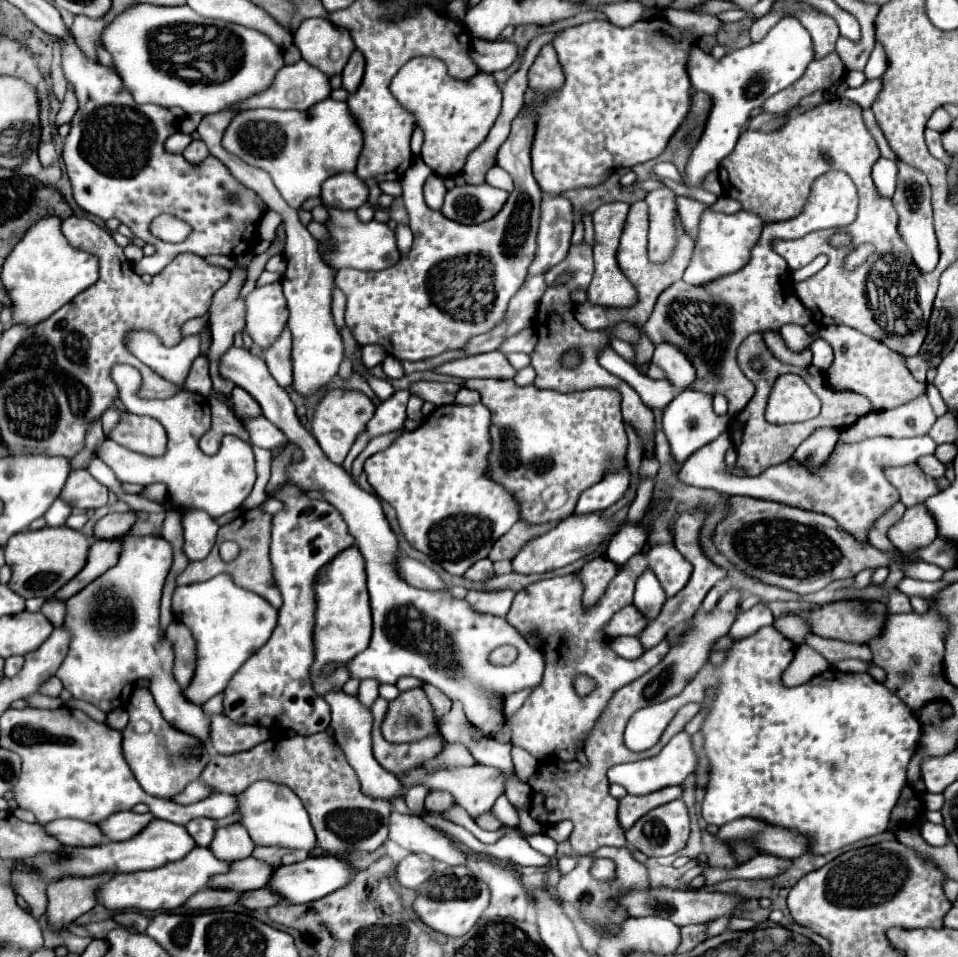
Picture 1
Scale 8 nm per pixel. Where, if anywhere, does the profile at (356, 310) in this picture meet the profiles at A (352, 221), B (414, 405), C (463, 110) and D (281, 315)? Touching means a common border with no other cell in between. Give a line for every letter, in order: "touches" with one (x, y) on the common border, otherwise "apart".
A: touches (370, 270)
B: apart
C: touches (426, 164)
D: apart

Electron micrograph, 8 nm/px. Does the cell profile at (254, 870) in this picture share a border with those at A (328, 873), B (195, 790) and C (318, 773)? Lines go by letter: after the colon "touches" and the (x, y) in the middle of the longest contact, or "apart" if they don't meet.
A: touches (269, 877)
B: apart
C: apart

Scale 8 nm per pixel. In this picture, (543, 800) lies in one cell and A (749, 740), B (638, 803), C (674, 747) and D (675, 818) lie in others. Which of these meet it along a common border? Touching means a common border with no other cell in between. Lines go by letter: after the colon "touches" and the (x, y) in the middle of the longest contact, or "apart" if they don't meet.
A: touches (654, 704)
B: touches (617, 818)
C: touches (640, 759)
D: touches (625, 838)

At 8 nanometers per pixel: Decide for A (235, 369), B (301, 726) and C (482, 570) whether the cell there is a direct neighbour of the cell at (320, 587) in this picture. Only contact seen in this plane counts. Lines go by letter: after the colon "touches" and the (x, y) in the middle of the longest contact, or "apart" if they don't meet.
A: touches (370, 607)
B: touches (314, 620)
C: apart

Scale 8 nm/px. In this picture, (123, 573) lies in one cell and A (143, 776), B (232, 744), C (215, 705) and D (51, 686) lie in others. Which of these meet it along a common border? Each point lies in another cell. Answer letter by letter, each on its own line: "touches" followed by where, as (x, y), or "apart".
A: touches (172, 724)
B: touches (208, 730)
C: touches (204, 712)
D: touches (59, 680)

